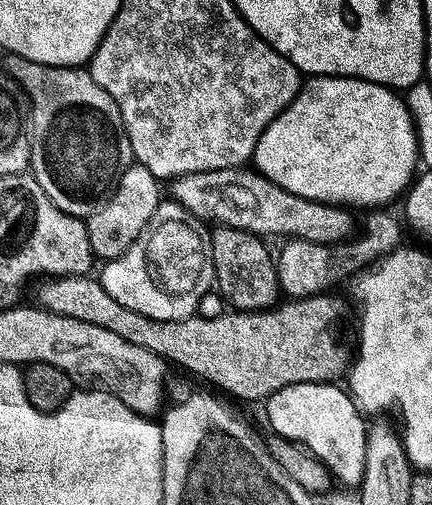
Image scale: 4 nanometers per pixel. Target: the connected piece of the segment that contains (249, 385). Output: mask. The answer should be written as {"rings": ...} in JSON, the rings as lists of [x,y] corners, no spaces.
{"rings":[[[63,276],[50,278],[38,287],[37,307],[46,309],[52,315],[67,316],[79,319],[80,322],[91,323],[118,334],[127,342],[151,351],[171,365],[179,364],[186,372],[215,384],[227,397],[235,396],[238,400],[247,400],[254,404],[257,400],[266,402],[270,396],[288,386],[299,386],[300,383],[329,384],[341,381],[347,375],[352,364],[352,352],[338,341],[338,327],[342,320],[338,317],[338,302],[330,296],[321,294],[311,296],[301,302],[282,302],[271,311],[240,312],[231,311],[220,318],[204,318],[192,316],[180,322],[156,322],[156,318],[144,318],[144,314],[136,314],[136,310],[128,310],[128,306],[120,306],[108,290],[104,290],[101,279],[90,276]]]}

